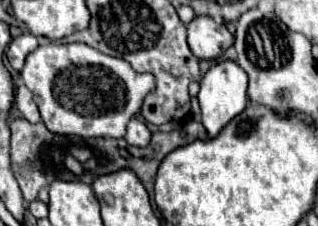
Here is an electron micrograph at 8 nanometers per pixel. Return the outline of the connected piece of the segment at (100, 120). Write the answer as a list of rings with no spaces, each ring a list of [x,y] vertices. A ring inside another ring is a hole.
[[[43,43],[29,53],[21,79],[33,93],[41,119],[51,133],[79,137],[123,137],[125,125],[139,113],[155,79],[135,73],[123,59],[109,57],[85,43]]]

